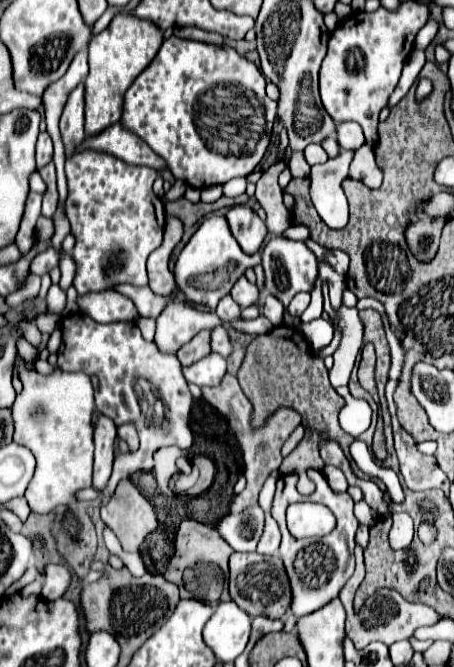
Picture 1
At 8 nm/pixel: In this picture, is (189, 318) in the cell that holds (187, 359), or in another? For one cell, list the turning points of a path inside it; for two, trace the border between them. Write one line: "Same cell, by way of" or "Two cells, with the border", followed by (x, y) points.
Two cells, with the border (176, 354), (197, 333), (200, 333), (203, 329), (211, 330)

